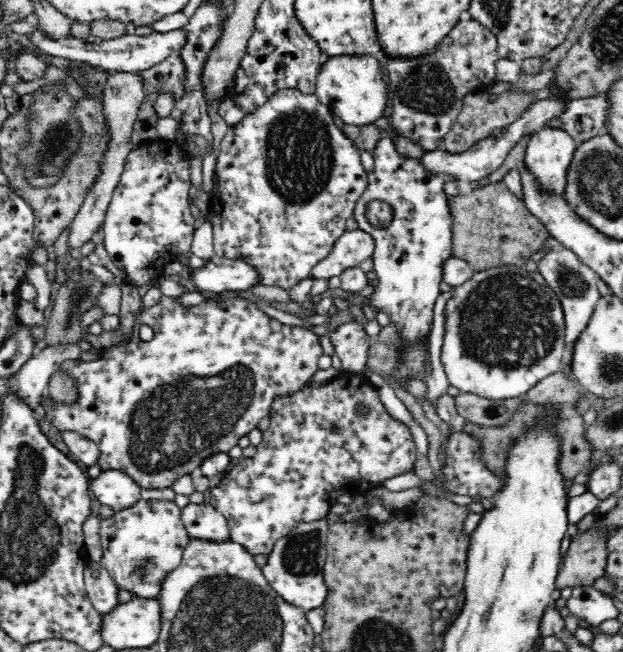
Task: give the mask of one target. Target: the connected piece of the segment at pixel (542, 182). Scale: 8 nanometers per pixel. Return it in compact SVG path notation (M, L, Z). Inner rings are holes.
M549 126L542 128L540 131L534 131L526 147L524 156L524 167L538 186L542 187L539 192L551 194L551 196L564 197L567 188L567 179L569 178L569 169L573 164L574 156L579 148L578 144L566 134L563 130L554 129Z

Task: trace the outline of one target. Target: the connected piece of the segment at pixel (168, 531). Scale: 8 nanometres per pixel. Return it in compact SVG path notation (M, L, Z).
M140 499L130 508L115 511L112 516L101 518L100 542L104 549L104 556L99 563L116 581L120 590L128 590L142 598L158 598L168 573L180 566L184 550L190 539L181 519L181 508L174 501Z

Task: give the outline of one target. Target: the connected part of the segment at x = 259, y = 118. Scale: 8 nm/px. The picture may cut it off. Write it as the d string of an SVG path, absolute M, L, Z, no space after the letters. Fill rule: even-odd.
M284 89L278 91L268 102L258 106L252 114L246 114L242 121L234 125L232 130L226 132L220 143L220 154L216 163L216 176L218 182L215 184L211 206L206 218L214 225L214 250L216 255L227 259L240 259L256 265L261 270L263 284L274 286L290 291L296 284L308 278L313 266L324 260L332 249L338 238L346 230L346 221L353 218L357 208L358 200L367 190L367 176L362 164L359 151L354 147L352 141L335 125L335 117L329 108L326 108L315 94L302 94L298 89Z

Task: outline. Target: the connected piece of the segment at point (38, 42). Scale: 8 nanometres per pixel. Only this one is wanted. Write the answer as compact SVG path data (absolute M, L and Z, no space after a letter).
M175 29L168 32L152 32L150 36L124 35L112 40L102 40L100 43L88 43L77 38L68 38L68 40L50 40L46 38L42 31L36 30L28 34L28 42L36 46L38 50L48 56L58 56L67 58L80 63L87 63L91 66L101 68L108 73L137 73L141 70L154 66L157 62L164 60L167 56L177 54L185 41L185 34L181 30Z

